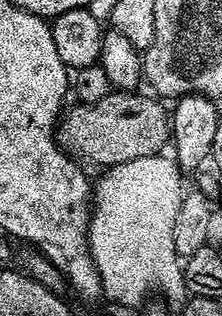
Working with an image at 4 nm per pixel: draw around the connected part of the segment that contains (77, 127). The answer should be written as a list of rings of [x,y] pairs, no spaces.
[[[113,91],[92,105],[73,104],[73,109],[59,118],[56,142],[69,157],[99,167],[163,154],[172,135],[170,113],[155,96],[147,96],[143,97],[140,91]]]

